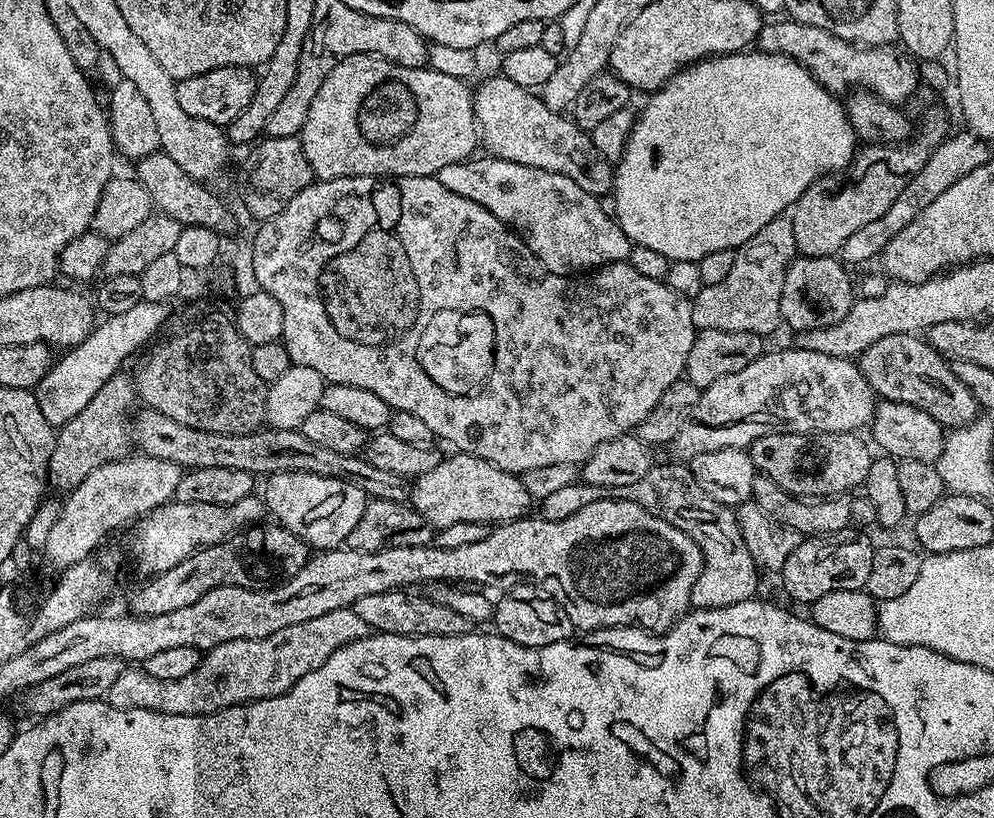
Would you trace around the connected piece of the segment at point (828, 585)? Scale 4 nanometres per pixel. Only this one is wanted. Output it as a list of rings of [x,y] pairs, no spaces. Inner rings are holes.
[[[849,526],[828,536],[809,536],[801,539],[798,550],[794,550],[790,558],[786,558],[778,573],[778,579],[784,583],[785,594],[800,604],[811,606],[816,599],[836,590],[863,589],[870,578],[870,566],[876,548],[871,538],[860,532],[863,531]]]

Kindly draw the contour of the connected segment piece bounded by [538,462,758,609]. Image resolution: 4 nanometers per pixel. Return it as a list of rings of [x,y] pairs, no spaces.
[[[653,463],[652,469],[638,478],[638,482],[630,482],[630,486],[607,488],[606,486],[590,486],[577,482],[570,486],[562,486],[545,500],[539,501],[539,519],[550,522],[562,522],[562,518],[570,518],[570,514],[578,514],[582,506],[590,506],[590,502],[599,500],[629,500],[645,508],[650,514],[670,522],[682,534],[686,534],[697,544],[704,555],[704,569],[694,582],[692,591],[693,609],[721,608],[734,606],[734,602],[746,602],[757,595],[756,575],[758,569],[750,550],[746,550],[746,538],[742,538],[742,530],[736,521],[735,511],[722,502],[714,502],[702,486],[698,486],[694,474],[687,463],[660,464]]]

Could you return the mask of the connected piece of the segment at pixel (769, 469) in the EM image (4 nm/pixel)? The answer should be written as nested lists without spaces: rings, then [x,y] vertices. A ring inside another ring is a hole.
[[[775,432],[758,438],[748,445],[746,451],[750,454],[757,473],[778,482],[778,486],[782,486],[782,490],[791,496],[827,498],[851,493],[851,488],[859,489],[866,474],[870,474],[874,452],[868,449],[869,441],[864,441],[862,437],[863,435],[854,432]]]

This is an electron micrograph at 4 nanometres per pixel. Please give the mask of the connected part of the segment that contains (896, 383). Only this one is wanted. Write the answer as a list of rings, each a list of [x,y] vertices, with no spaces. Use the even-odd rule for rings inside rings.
[[[907,332],[890,334],[879,342],[874,342],[858,357],[862,374],[872,391],[880,400],[906,402],[918,410],[926,410],[945,429],[961,428],[976,419],[978,405],[974,394],[958,378],[955,367],[945,357],[939,356],[928,344],[927,339]]]

